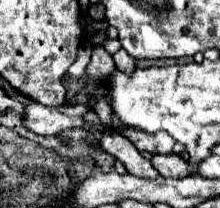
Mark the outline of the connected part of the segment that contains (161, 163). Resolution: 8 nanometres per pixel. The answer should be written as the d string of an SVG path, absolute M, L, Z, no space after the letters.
M154 155L152 165L162 177L186 177L190 173L198 173L198 167L190 167L178 155Z

